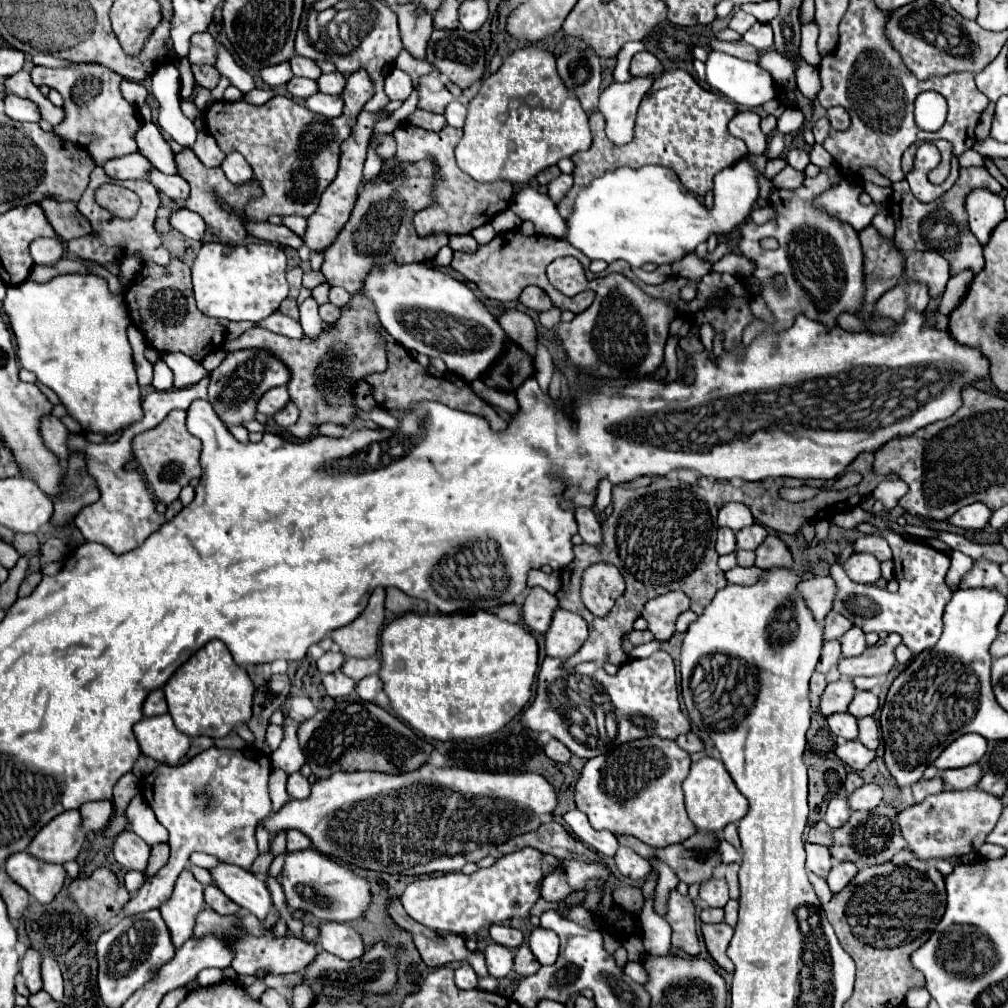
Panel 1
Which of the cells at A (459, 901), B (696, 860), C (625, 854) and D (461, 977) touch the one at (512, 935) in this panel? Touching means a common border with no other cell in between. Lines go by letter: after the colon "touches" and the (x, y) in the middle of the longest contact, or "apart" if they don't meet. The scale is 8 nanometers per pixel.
A: touches (496, 923)
B: apart
C: apart
D: apart

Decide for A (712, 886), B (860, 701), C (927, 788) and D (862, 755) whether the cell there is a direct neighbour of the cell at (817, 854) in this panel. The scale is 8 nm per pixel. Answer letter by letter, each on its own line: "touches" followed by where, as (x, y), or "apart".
A: apart
B: apart
C: apart
D: apart

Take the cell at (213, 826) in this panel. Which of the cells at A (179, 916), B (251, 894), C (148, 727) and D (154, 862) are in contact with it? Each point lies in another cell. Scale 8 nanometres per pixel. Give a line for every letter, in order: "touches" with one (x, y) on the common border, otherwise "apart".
A: touches (172, 889)
B: touches (235, 865)
C: touches (169, 764)
D: touches (164, 865)

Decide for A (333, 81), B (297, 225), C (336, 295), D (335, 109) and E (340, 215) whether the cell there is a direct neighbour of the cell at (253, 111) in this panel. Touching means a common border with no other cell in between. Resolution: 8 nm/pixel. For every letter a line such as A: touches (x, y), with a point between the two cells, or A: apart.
A: touches (345, 84)
B: touches (295, 215)
C: apart
D: touches (324, 115)
E: touches (338, 163)

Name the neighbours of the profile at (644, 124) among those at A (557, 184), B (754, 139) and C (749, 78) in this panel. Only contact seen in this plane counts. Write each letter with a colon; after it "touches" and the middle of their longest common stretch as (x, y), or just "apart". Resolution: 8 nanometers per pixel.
A: touches (569, 189)
B: touches (735, 136)
C: touches (731, 100)

